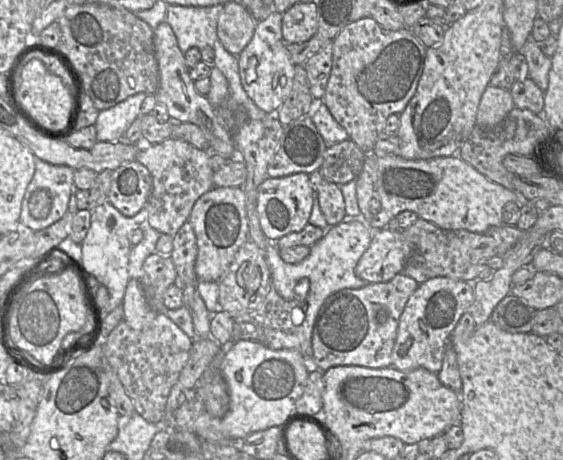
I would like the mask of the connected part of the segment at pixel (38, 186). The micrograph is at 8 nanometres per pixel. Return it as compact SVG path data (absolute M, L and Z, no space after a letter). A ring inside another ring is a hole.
M35 157L35 173L25 191L19 223L33 231L43 230L63 218L68 212L68 203L74 186L75 170L67 166L57 166Z

